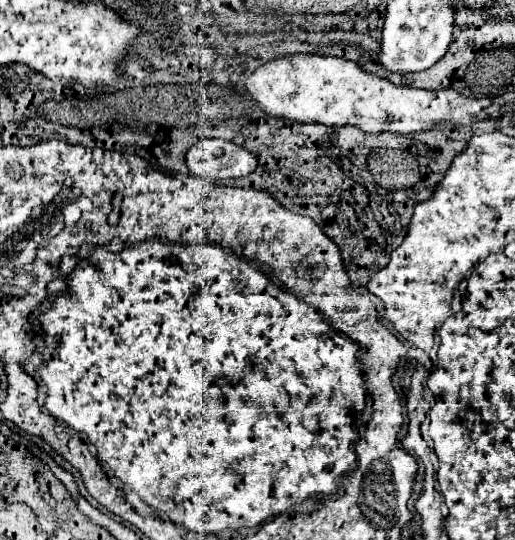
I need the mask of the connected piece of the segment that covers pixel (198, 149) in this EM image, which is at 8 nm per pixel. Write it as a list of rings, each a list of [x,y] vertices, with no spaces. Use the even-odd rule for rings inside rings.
[[[203,138],[187,152],[187,166],[205,180],[245,178],[257,170],[253,152],[233,144],[231,140]]]

